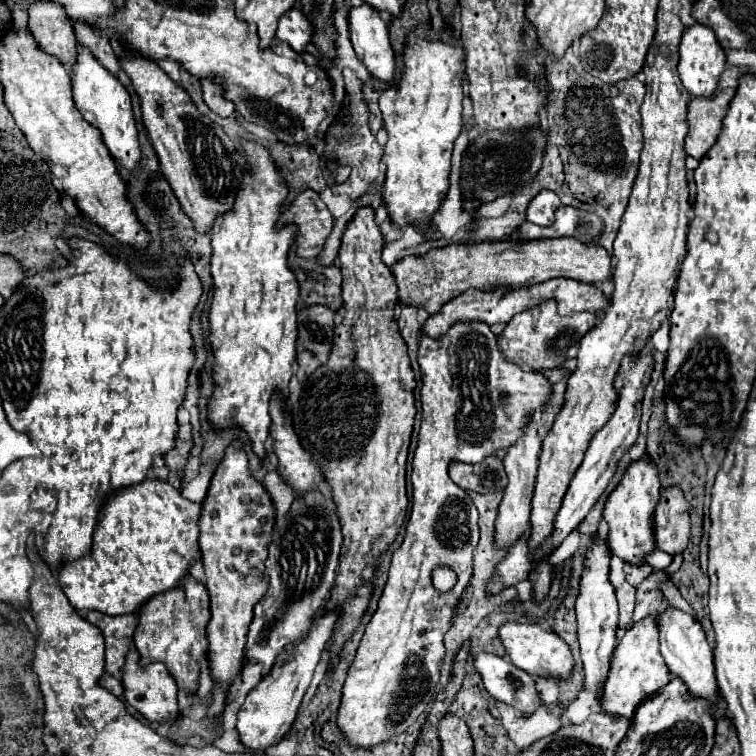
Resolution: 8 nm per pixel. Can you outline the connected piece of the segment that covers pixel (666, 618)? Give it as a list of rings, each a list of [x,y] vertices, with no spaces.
[[[669,605],[665,611],[657,613],[657,625],[659,625],[659,641],[661,641],[661,655],[673,675],[683,679],[683,683],[689,687],[689,691],[697,697],[705,697],[711,701],[711,711],[717,715],[717,681],[715,681],[715,667],[713,667],[713,653],[709,649],[709,643],[705,639],[705,633],[701,629],[701,623],[689,615],[679,611],[677,607]]]

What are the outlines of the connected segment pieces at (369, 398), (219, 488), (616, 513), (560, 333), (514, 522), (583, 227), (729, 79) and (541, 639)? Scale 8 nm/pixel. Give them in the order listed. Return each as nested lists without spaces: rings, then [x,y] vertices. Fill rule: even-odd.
[[[363,207],[353,217],[353,223],[345,229],[339,249],[339,269],[343,273],[343,319],[335,327],[333,337],[333,351],[319,369],[309,375],[303,383],[303,393],[299,397],[299,407],[291,409],[293,427],[299,435],[301,445],[313,461],[321,467],[321,473],[327,485],[333,491],[333,499],[337,503],[337,511],[341,515],[343,527],[343,549],[335,585],[331,589],[331,597],[327,601],[327,609],[339,607],[341,615],[341,631],[335,633],[331,645],[331,667],[337,663],[337,655],[343,643],[353,635],[355,627],[359,625],[371,597],[371,581],[363,581],[363,569],[369,563],[379,563],[379,557],[387,551],[393,543],[401,523],[407,515],[407,491],[405,491],[405,465],[407,465],[407,451],[411,443],[413,419],[415,419],[415,375],[409,365],[407,345],[399,333],[395,307],[399,301],[397,285],[393,279],[391,269],[381,261],[383,237],[379,227],[375,225],[375,211]]]
[[[239,441],[227,447],[217,467],[199,517],[199,545],[205,561],[207,589],[211,595],[211,621],[207,625],[209,663],[219,685],[229,687],[243,667],[253,607],[265,593],[263,567],[273,533],[273,503],[267,489],[249,475],[247,455]]]
[[[645,453],[641,459],[633,461],[615,491],[609,495],[605,503],[603,517],[609,523],[609,545],[613,555],[621,557],[631,565],[645,563],[643,555],[653,551],[653,507],[657,507],[657,497],[661,491],[657,463]]]
[[[541,303],[541,307],[533,307],[533,311],[523,311],[515,315],[505,331],[499,335],[499,347],[503,355],[519,365],[529,369],[551,369],[559,367],[565,359],[577,357],[577,343],[579,339],[595,327],[597,317],[595,313],[577,313],[569,317],[561,317],[557,313],[557,303]]]
[[[529,419],[527,425],[523,427],[523,435],[507,449],[507,455],[503,459],[505,471],[509,477],[509,485],[505,489],[505,497],[499,505],[499,515],[497,515],[497,531],[495,531],[495,543],[497,547],[511,547],[525,531],[529,525],[529,513],[531,513],[531,499],[533,499],[533,487],[535,487],[535,475],[537,475],[537,459],[541,451],[541,441],[537,435],[537,421]]]
[[[559,207],[557,219],[551,227],[537,227],[529,221],[521,225],[521,231],[513,235],[513,241],[541,239],[541,237],[573,237],[581,243],[597,243],[603,235],[605,223],[595,213],[577,207]]]
[[[731,67],[721,73],[717,93],[713,97],[693,97],[689,103],[689,133],[685,137],[685,153],[701,159],[717,141],[727,105],[735,95],[741,67]]]
[[[507,621],[499,627],[499,639],[505,647],[507,657],[523,671],[539,677],[569,677],[573,671],[573,655],[569,645],[555,635],[553,631],[541,629],[537,623],[521,623],[521,621]]]

